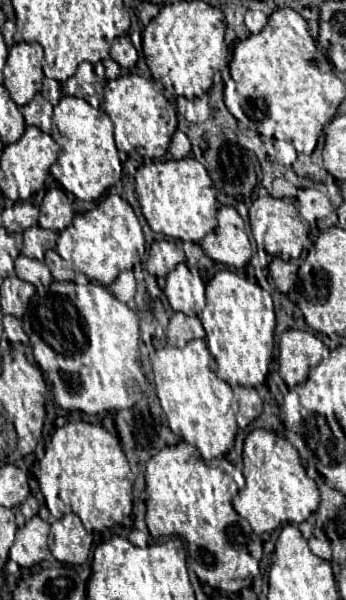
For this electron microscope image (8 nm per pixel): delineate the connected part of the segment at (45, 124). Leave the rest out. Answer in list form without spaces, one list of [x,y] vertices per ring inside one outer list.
[[[36,94],[32,102],[20,108],[20,112],[28,126],[38,126],[42,132],[52,130],[52,104],[42,94]]]

